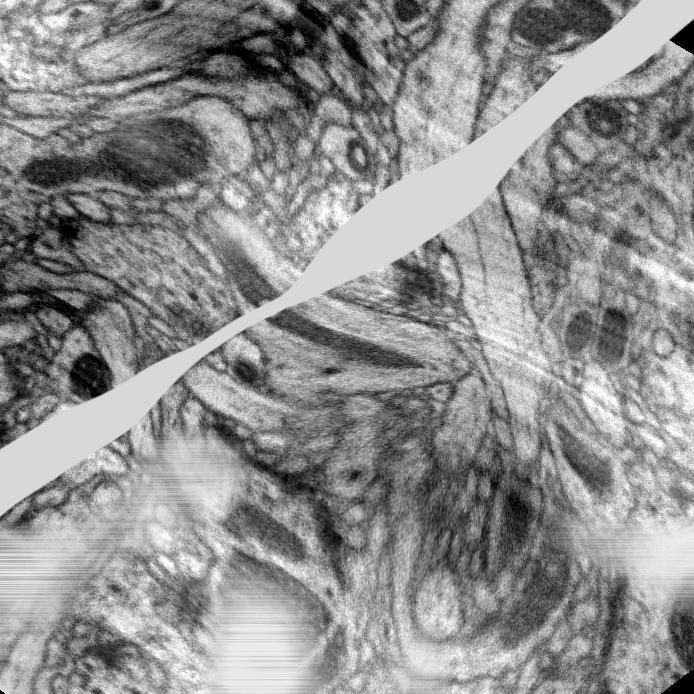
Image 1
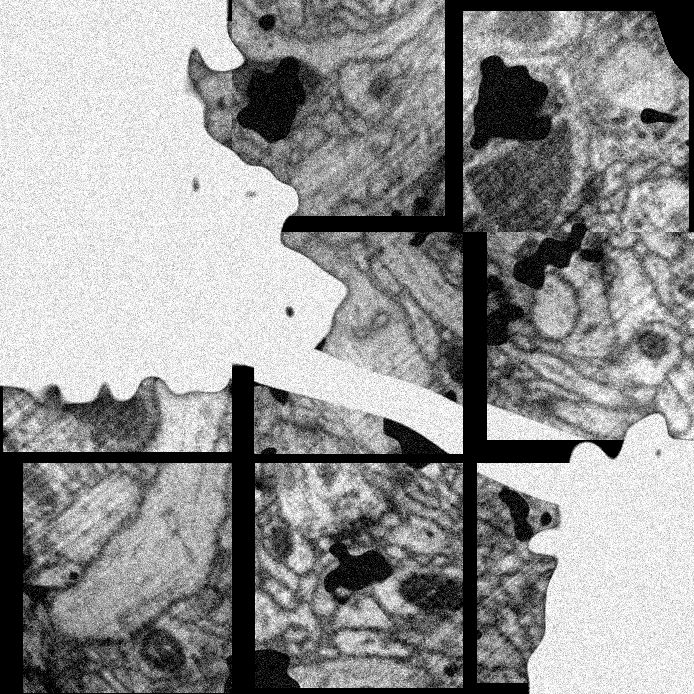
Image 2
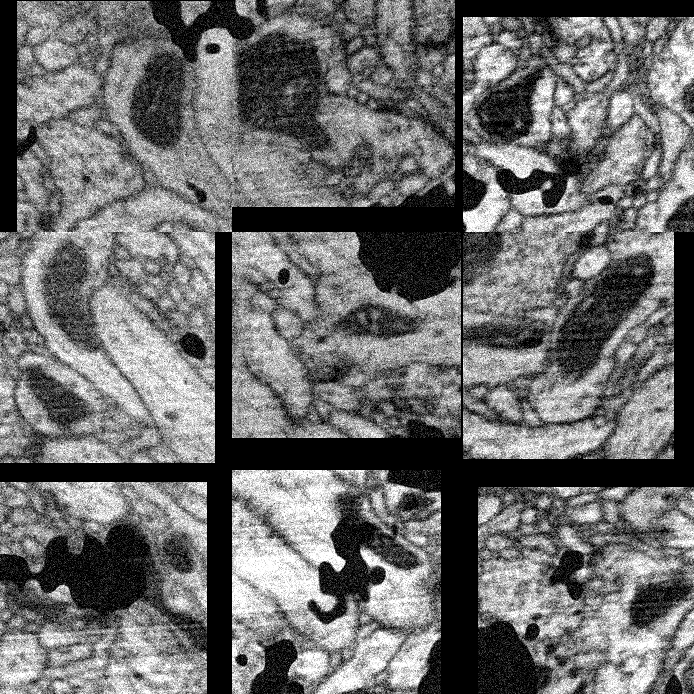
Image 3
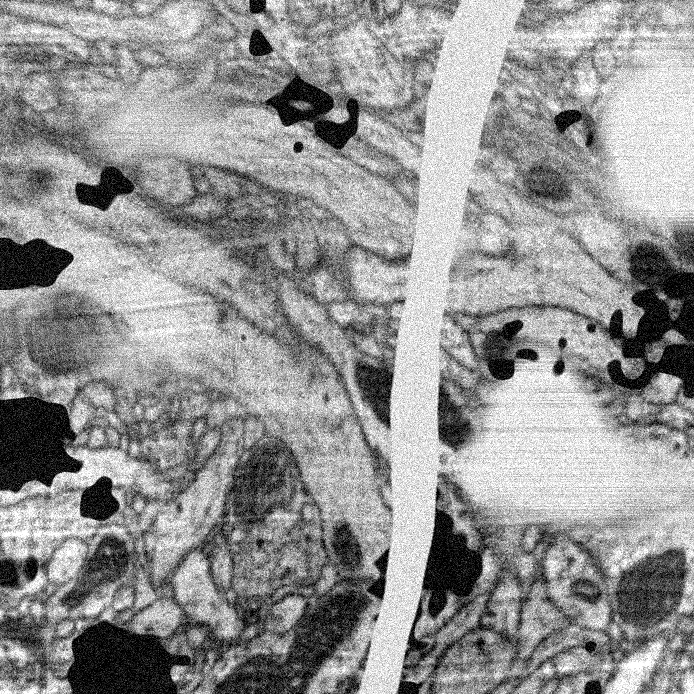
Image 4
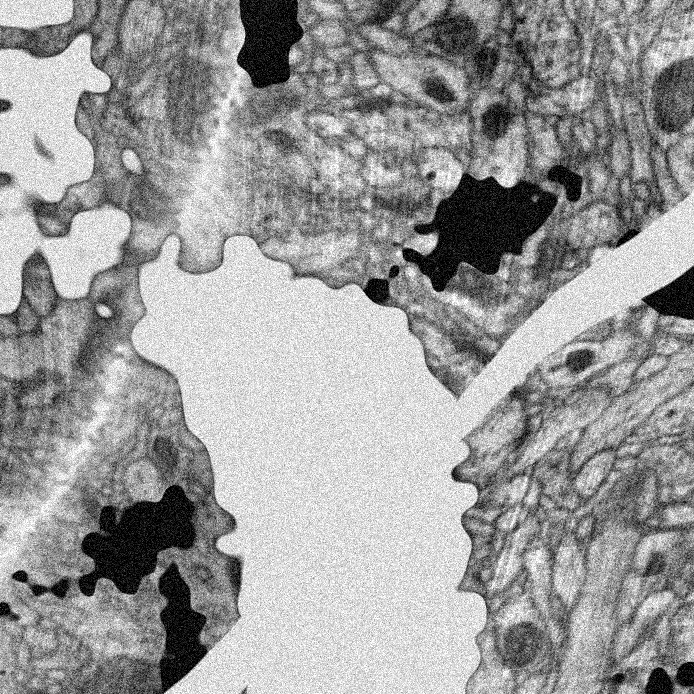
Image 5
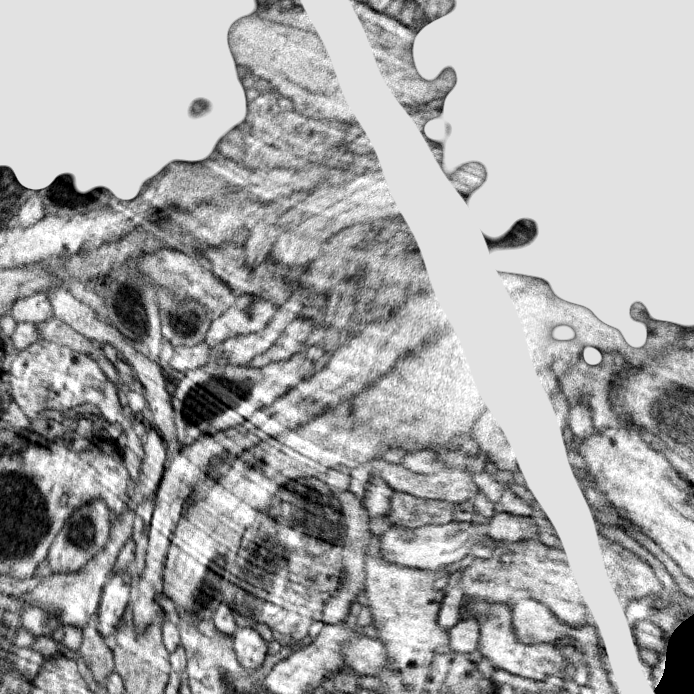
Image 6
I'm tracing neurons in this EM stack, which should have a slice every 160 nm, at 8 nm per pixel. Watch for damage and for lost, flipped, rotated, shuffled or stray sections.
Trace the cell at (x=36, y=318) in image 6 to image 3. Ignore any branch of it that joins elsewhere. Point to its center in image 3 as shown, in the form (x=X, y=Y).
(x=410, y=670)

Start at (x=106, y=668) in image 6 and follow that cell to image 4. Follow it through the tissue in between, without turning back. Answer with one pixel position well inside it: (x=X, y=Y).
(x=539, y=621)

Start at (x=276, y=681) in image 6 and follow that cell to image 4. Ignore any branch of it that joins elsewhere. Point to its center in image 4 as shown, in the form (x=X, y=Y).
(x=193, y=583)

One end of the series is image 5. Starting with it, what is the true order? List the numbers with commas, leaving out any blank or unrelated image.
5, 2, 1, 3, 4, 6

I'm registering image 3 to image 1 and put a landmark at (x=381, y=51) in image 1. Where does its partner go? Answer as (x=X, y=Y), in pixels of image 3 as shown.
(x=517, y=602)

